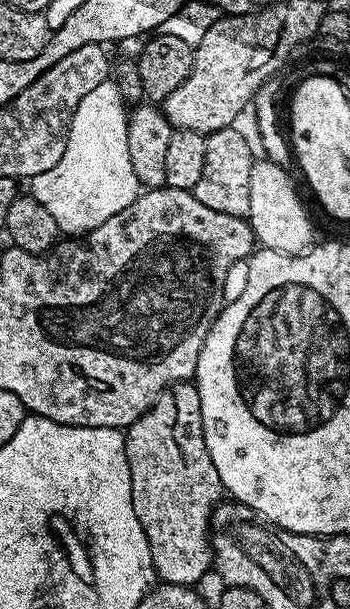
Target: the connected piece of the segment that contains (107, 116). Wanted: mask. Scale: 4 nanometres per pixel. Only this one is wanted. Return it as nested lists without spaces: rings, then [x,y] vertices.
[[[110,79],[99,83],[95,91],[83,95],[79,107],[69,124],[69,138],[63,151],[63,159],[51,167],[51,171],[43,171],[31,178],[31,195],[51,211],[58,230],[65,235],[84,235],[95,227],[107,223],[111,215],[119,215],[123,207],[131,207],[131,203],[139,192],[135,167],[131,167],[131,155],[127,155],[127,102],[122,97],[116,80]]]

